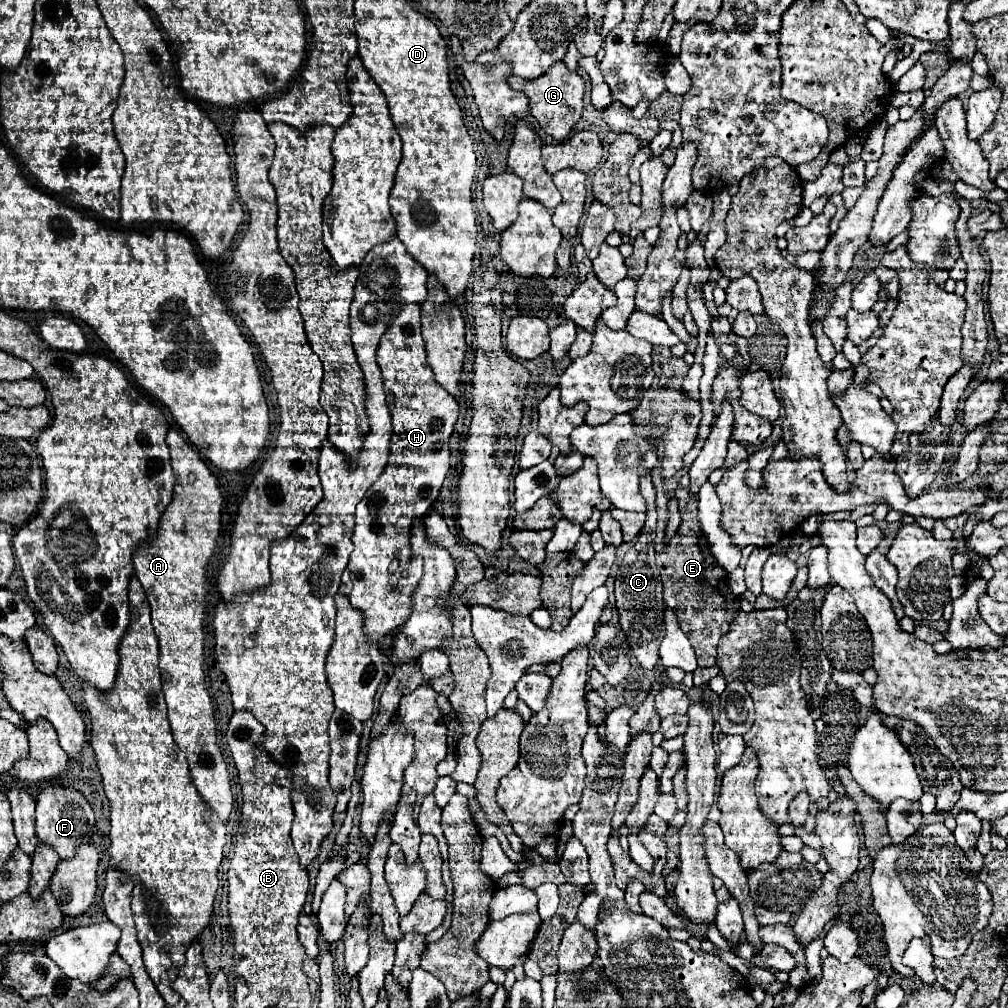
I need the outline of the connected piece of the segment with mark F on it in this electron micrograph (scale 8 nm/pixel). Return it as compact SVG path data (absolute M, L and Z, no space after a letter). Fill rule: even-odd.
M52 785L42 787L36 799L36 833L40 843L52 847L62 861L72 859L80 845L92 843L94 829L96 829L94 811L84 799L84 795L66 787L52 787Z

